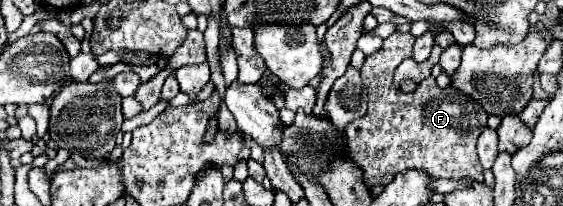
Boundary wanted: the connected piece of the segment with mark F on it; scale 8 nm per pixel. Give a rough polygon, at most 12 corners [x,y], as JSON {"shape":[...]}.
{"shape":[[412,34],[360,74],[368,114],[346,126],[368,186],[408,168],[482,182],[484,108],[433,76],[394,88]]}

